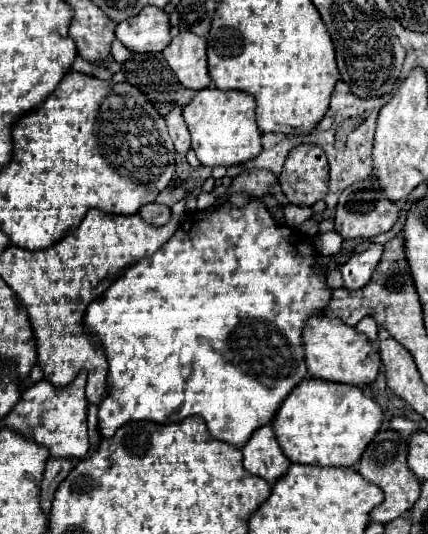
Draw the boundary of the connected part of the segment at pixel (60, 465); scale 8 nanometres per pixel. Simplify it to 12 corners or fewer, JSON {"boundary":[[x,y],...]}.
{"boundary":[[67,458],[47,464],[41,484],[41,506],[49,514],[51,498],[73,470]]}

